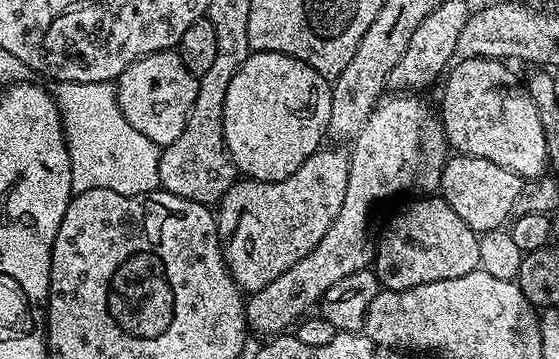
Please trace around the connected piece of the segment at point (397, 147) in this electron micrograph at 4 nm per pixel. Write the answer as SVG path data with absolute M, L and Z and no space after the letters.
M394 92L394 95L383 97L378 107L368 116L368 124L360 131L349 147L350 167L348 168L348 189L344 191L344 204L340 204L340 212L336 212L336 220L332 220L332 228L324 232L324 240L308 252L288 272L276 276L272 284L253 291L245 299L244 313L246 325L251 331L266 336L277 336L289 331L290 325L309 308L317 303L336 280L344 280L344 276L352 276L352 272L365 270L373 263L380 241L380 227L383 225L382 209L393 198L410 196L426 196L438 190L442 169L448 157L448 143L441 121L436 117L436 110L422 99L418 92Z

